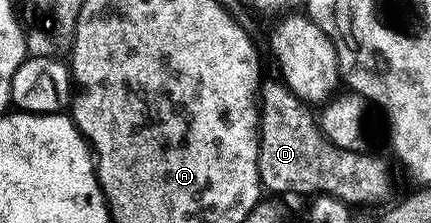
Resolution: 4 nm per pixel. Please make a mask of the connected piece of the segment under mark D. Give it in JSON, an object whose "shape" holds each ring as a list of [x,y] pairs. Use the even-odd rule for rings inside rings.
{"shape":[[[264,80],[261,85],[261,108],[259,111],[259,184],[264,190],[267,189],[271,193],[307,193],[306,195],[322,195],[324,197],[336,197],[347,202],[352,207],[358,205],[371,205],[374,201],[383,201],[391,193],[391,169],[387,166],[387,161],[383,157],[374,157],[371,151],[354,153],[348,149],[337,147],[333,142],[329,141],[324,135],[323,130],[319,128],[319,122],[316,114],[310,113],[308,106],[296,97],[282,80],[276,81]]]}

